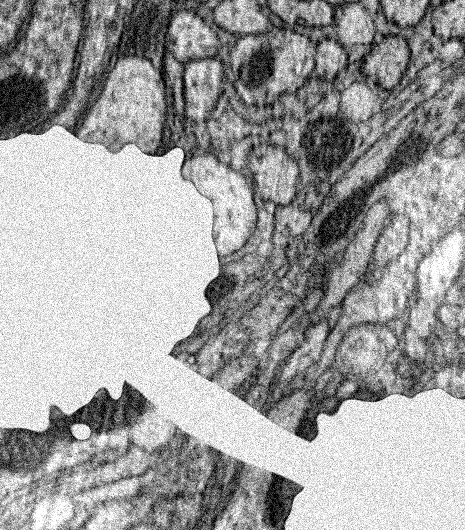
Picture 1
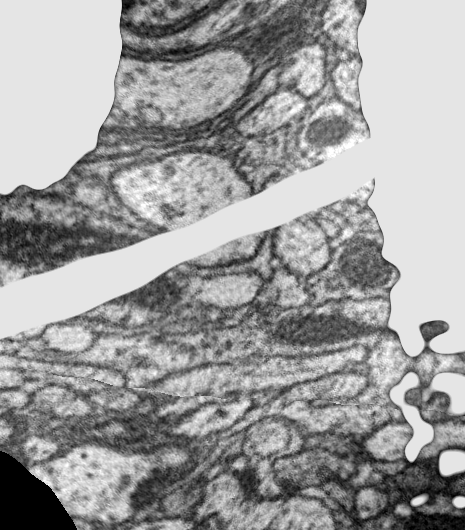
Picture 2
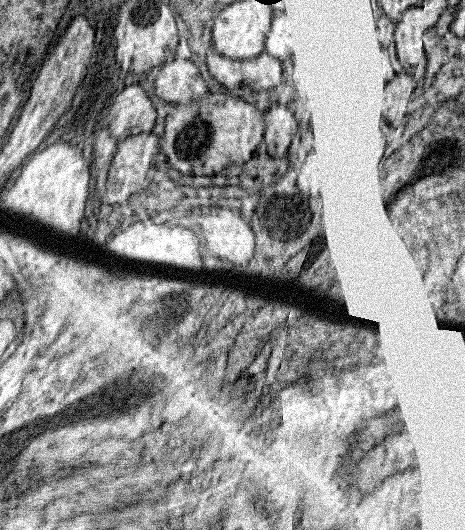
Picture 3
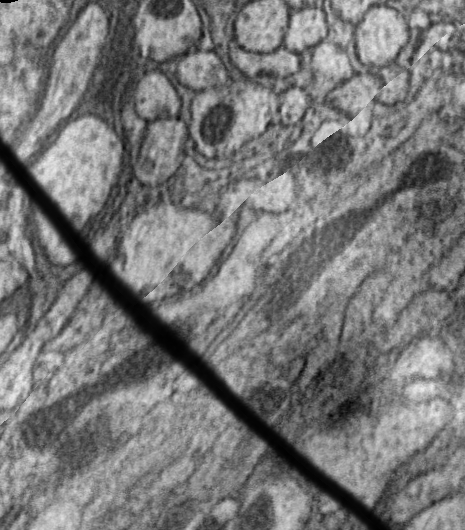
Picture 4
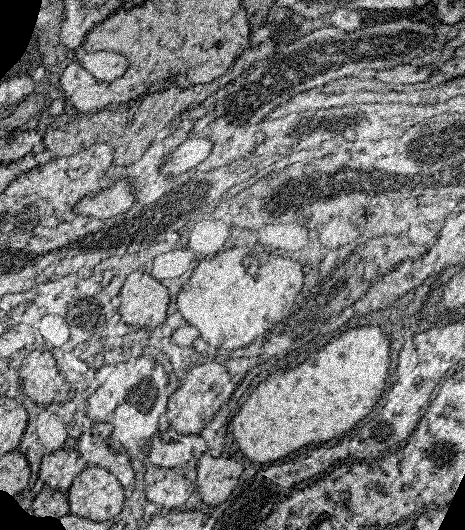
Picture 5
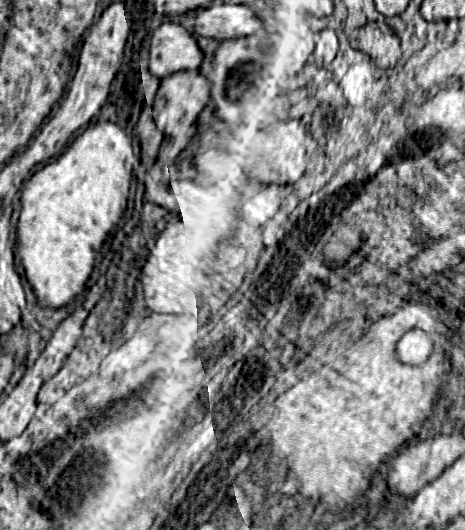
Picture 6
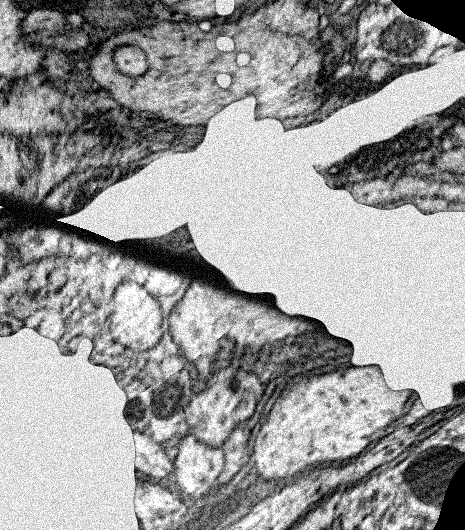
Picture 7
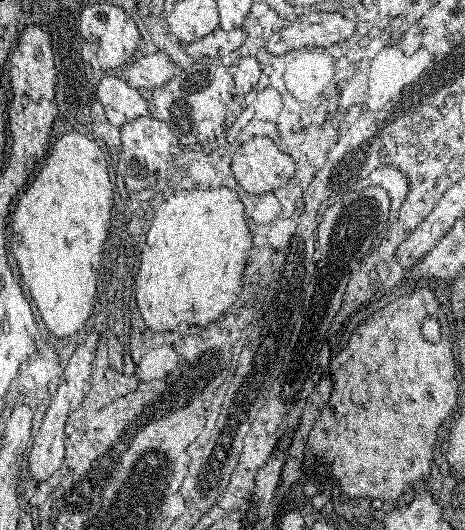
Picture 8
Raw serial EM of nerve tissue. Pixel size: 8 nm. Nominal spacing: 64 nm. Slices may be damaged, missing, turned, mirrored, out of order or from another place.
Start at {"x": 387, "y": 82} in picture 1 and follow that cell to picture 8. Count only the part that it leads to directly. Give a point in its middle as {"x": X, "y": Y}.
{"x": 324, "y": 30}

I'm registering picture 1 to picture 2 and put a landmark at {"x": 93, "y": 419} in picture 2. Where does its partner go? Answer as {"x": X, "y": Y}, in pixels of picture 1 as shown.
{"x": 201, "y": 508}

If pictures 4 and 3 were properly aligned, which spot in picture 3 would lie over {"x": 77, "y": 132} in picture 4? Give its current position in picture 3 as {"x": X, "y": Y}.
{"x": 41, "y": 165}

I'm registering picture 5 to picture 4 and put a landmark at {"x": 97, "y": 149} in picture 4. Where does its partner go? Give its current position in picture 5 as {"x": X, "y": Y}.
{"x": 256, "y": 426}

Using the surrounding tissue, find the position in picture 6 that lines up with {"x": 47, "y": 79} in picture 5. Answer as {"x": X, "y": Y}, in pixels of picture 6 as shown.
{"x": 459, "y": 311}

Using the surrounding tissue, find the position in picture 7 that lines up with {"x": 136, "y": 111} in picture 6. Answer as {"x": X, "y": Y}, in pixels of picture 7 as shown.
{"x": 238, "y": 477}

